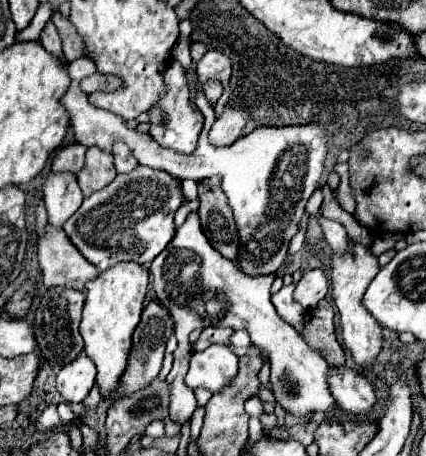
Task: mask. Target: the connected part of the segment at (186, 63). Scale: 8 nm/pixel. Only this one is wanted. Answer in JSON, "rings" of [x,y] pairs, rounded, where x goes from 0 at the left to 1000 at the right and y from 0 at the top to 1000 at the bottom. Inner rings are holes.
{"rings":[[[420,81],[411,103],[404,110],[404,123],[418,132],[430,149],[441,156],[451,136],[446,121],[446,101],[451,88],[446,81]]]}

